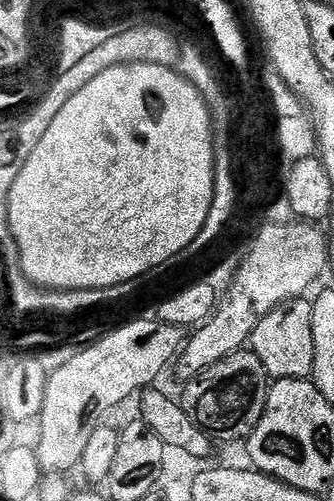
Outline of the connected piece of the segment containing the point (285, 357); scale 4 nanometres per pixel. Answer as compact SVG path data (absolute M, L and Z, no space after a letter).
M297 297L263 315L253 332L251 352L263 363L273 381L312 378L315 367L315 335L311 331L312 300Z

